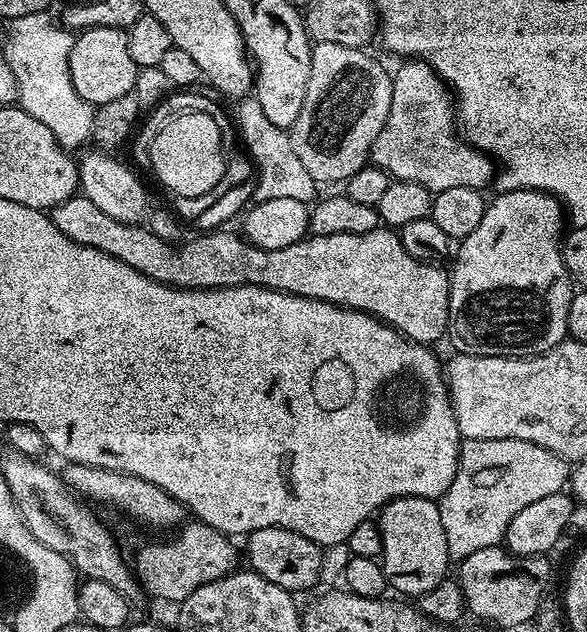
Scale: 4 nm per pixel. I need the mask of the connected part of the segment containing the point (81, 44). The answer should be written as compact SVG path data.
M95 27L80 30L75 36L70 55L70 75L75 91L94 107L111 103L119 95L133 92L137 64L127 48L127 32L115 27Z

